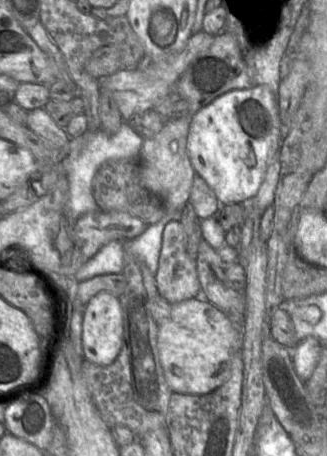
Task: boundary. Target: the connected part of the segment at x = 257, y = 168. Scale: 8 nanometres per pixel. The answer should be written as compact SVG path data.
M253 85L225 92L194 114L187 137L187 152L195 173L211 187L217 200L222 204L243 203L256 195L270 160L278 153L280 156L281 143L276 94L266 85Z

